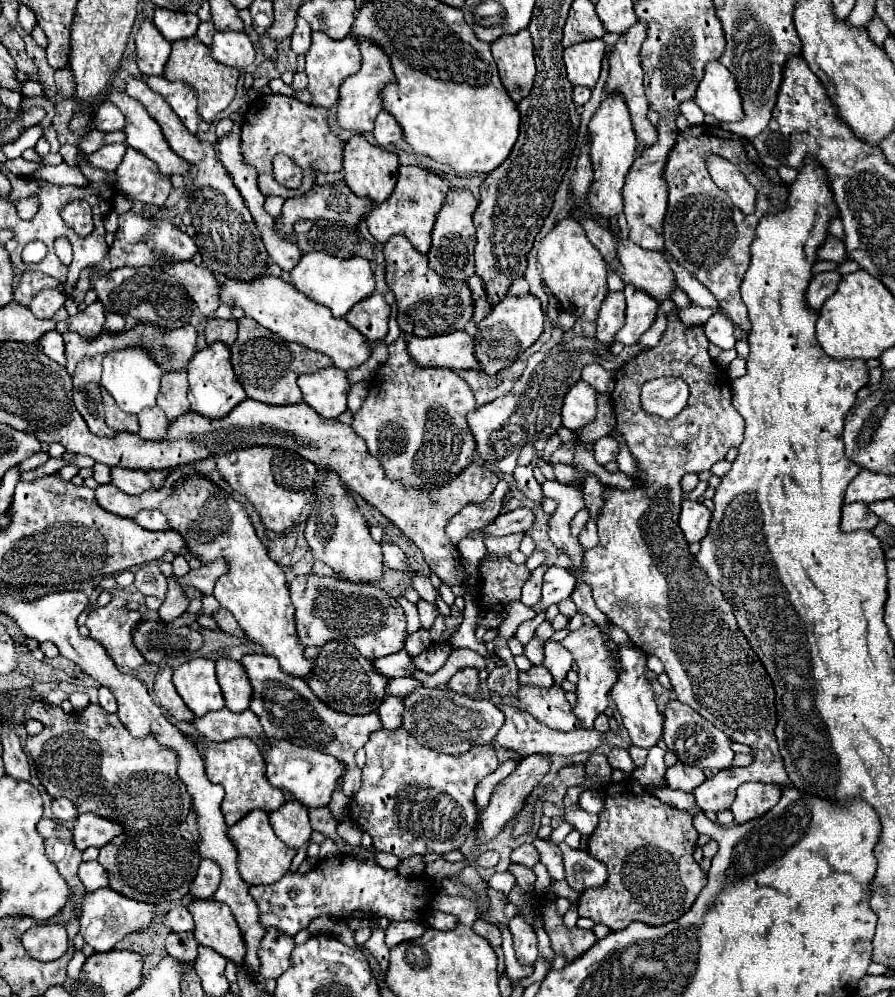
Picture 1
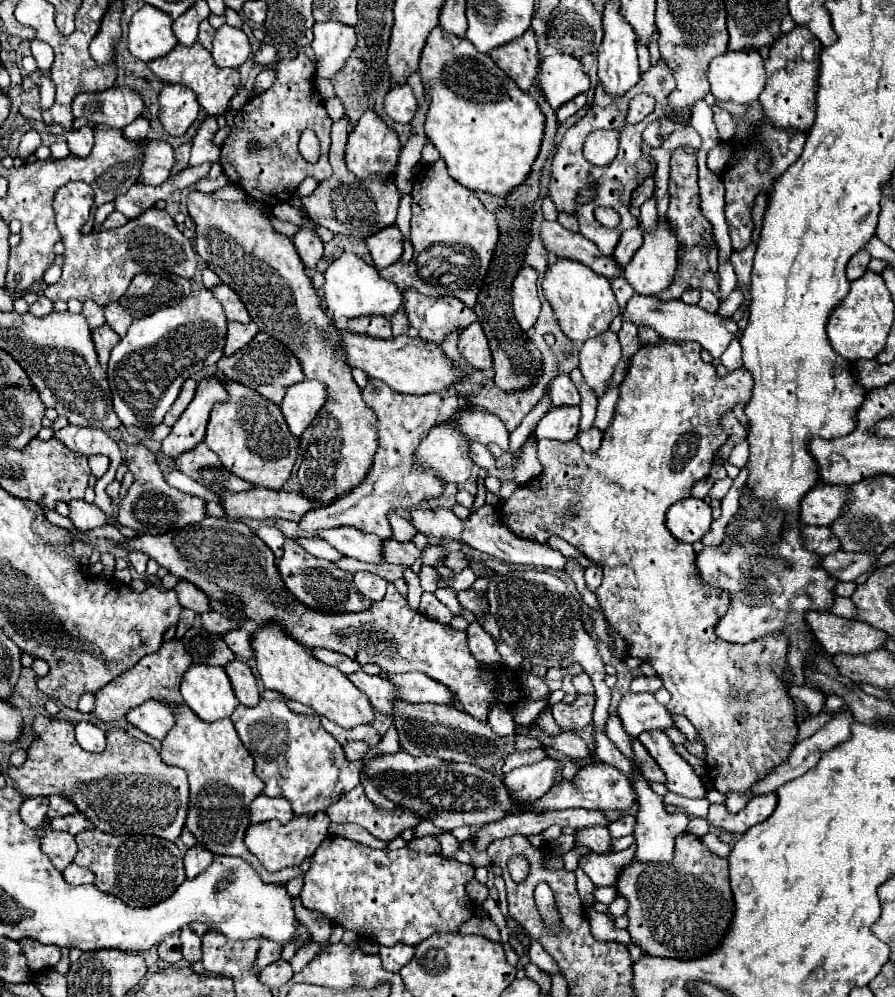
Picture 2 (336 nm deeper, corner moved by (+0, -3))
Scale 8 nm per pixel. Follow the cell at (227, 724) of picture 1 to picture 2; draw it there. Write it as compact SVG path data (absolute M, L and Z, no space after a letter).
M149 700L127 712L127 720L145 734L159 740L163 740L169 734L169 730L175 726L173 710L157 700Z

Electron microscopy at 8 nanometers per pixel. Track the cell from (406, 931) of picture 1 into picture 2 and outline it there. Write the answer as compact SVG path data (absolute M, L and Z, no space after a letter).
M399 942L395 946L381 946L379 958L381 958L385 970L399 972L399 968L403 968L411 960L413 952L415 952L415 946L409 946L409 944Z

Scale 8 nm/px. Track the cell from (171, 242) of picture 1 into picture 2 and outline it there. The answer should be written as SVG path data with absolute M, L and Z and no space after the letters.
M71 182L59 188L53 200L55 222L62 236L65 252L63 274L59 282L47 286L45 296L53 302L57 300L93 300L99 306L115 302L127 290L131 278L139 272L147 274L167 274L173 272L183 278L191 278L197 268L197 254L191 242L175 228L173 218L165 210L149 208L141 216L129 220L125 226L115 230L83 234L81 228L87 223L88 214L94 205L94 192L83 182Z

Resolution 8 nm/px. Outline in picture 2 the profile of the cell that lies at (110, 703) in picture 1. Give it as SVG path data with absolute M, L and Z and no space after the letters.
M79 722L75 726L75 736L77 736L79 746L87 752L103 752L105 748L105 732L101 730L99 724Z

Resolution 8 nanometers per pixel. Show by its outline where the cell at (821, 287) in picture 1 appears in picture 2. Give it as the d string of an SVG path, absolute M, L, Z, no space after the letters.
M865 250L857 252L857 254L849 260L849 264L847 264L847 280L853 282L853 280L857 280L859 276L863 276L865 270L867 270L869 260L871 260L871 256L869 256Z

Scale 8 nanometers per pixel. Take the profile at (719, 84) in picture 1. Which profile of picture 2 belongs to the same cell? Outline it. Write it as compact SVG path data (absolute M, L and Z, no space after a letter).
M725 52L711 60L707 78L719 102L751 104L765 88L763 58L759 52Z

